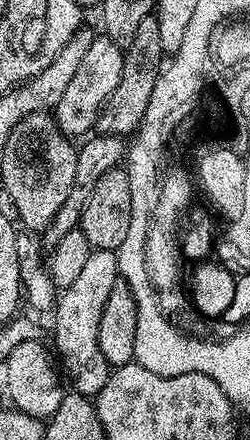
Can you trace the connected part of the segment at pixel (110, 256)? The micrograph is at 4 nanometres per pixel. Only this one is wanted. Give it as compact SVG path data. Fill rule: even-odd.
M96 248L89 254L89 259L85 262L85 266L80 271L77 279L68 288L60 291L55 301L53 309L53 317L55 316L55 344L53 343L53 348L57 353L57 360L61 365L62 371L65 373L65 376L65 371L67 371L67 376L71 379L70 387L83 396L92 398L98 396L100 390L105 386L109 375L108 362L102 356L101 346L98 345L98 326L101 323L109 294L113 291L113 284L120 278L118 255L109 250Z

